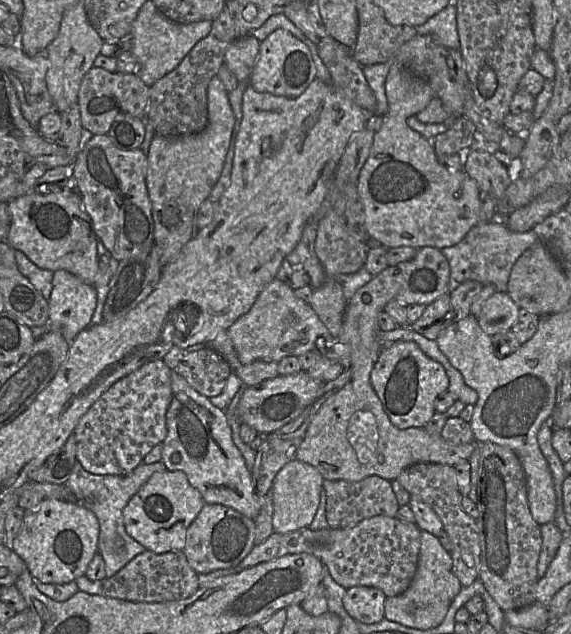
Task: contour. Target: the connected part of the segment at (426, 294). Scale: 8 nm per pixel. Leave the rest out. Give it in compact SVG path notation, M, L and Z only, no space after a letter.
M422 247L411 260L389 266L355 292L347 301L341 331L336 338L351 348L351 378L320 407L302 437L296 460L315 467L326 480L359 481L377 475L392 481L415 463L455 466L470 458L478 443L476 440L456 445L421 427L399 429L394 426L370 382L371 371L381 351L377 319L386 304L396 300L407 305L427 306L449 293L452 287L445 256L439 249Z

